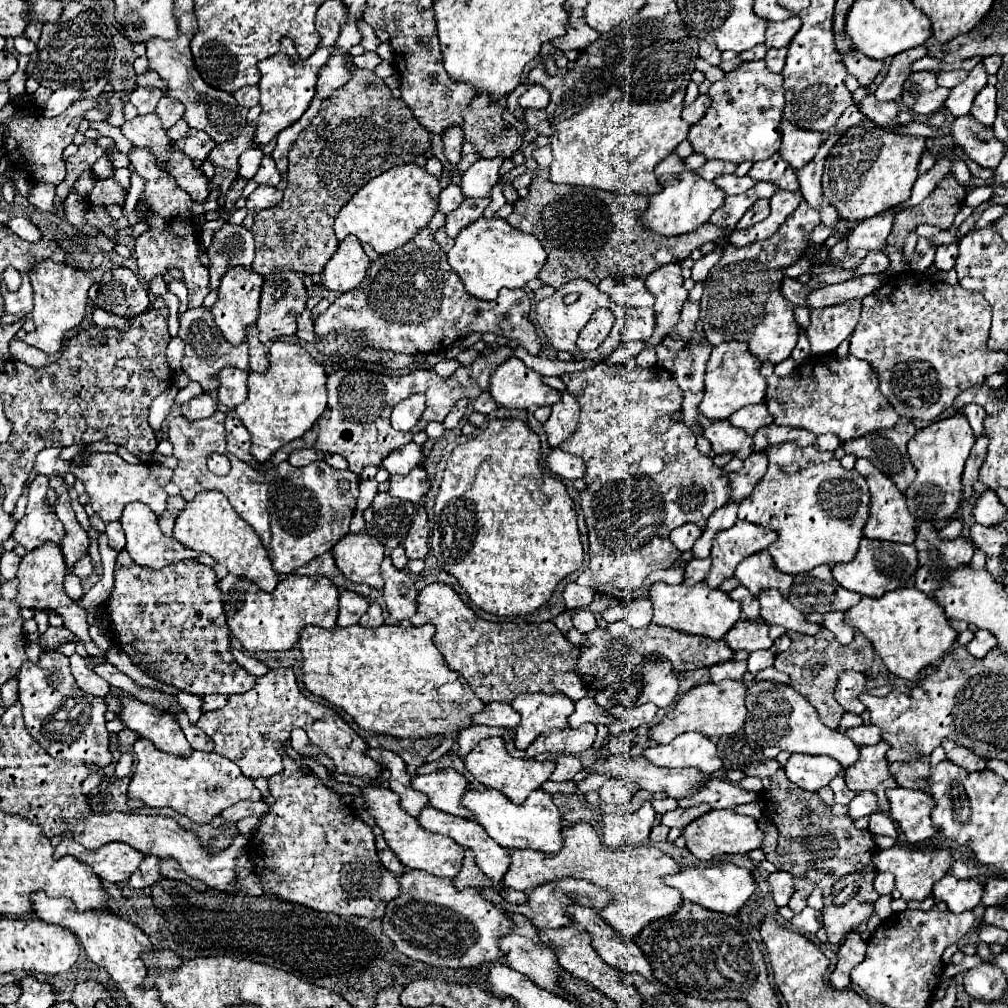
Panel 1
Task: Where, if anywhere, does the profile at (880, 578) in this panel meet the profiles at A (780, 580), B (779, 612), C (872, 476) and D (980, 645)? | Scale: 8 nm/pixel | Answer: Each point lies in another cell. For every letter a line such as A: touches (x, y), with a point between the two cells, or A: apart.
A: apart
B: apart
C: touches (888, 540)
D: apart

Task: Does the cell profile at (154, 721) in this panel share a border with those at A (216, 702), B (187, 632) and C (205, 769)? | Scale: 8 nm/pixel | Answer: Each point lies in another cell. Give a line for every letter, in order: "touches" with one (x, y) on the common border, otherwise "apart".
A: apart
B: apart
C: touches (163, 750)

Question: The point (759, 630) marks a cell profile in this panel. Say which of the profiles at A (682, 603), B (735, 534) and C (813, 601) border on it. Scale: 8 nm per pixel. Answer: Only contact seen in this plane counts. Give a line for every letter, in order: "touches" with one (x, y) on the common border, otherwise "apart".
A: touches (732, 627)
B: apart
C: apart

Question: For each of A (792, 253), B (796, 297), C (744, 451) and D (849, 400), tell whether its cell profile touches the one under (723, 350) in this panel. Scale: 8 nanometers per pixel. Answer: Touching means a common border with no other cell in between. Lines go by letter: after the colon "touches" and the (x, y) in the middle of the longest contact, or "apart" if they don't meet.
A: touches (745, 343)
B: apart
C: touches (720, 419)
D: touches (765, 381)

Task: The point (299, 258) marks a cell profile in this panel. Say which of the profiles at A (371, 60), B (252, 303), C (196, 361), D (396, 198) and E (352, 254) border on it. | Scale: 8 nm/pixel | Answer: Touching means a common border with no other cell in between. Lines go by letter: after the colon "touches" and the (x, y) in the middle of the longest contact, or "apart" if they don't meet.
A: touches (361, 67)
B: touches (257, 272)
C: apart
D: touches (358, 190)
E: touches (331, 256)

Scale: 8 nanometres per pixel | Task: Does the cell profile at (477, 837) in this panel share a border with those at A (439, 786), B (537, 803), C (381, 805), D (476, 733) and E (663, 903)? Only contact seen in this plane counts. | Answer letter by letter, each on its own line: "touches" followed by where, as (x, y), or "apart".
A: touches (448, 812)
B: touches (486, 833)
C: touches (439, 833)
D: apart
E: touches (509, 864)

